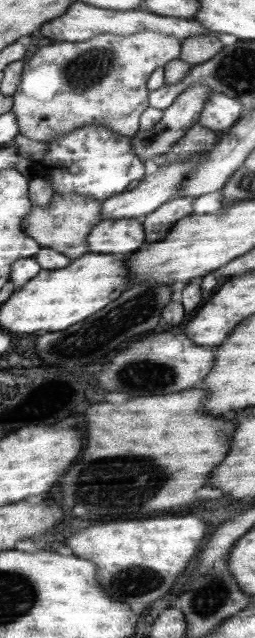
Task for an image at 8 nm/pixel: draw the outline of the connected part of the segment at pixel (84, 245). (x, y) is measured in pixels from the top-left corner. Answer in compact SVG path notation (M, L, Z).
M54 194L47 207L32 207L32 213L24 219L24 230L28 232L41 248L50 248L54 251L64 252L69 259L84 257L89 252L88 237L104 215L104 205L102 201L91 199L87 195L56 195Z

